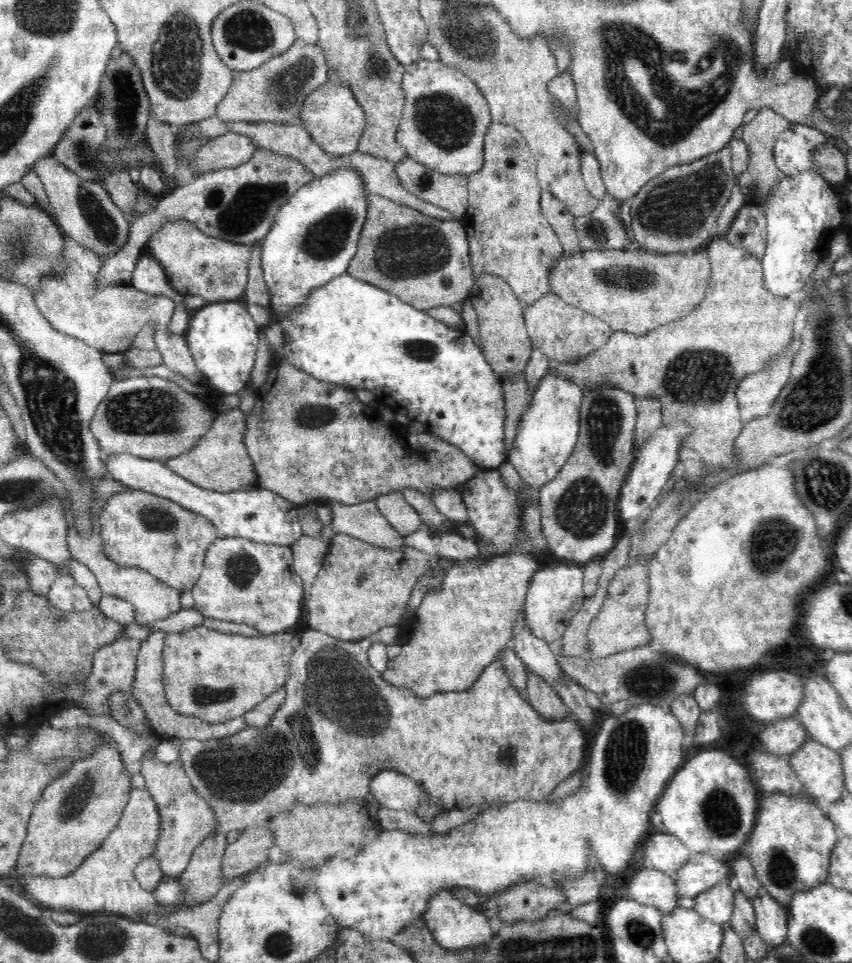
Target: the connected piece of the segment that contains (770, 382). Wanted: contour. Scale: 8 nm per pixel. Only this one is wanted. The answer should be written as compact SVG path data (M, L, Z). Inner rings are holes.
M794 336L786 356L778 358L764 372L752 374L744 378L744 382L740 382L738 402L740 402L740 419L743 425L761 418L764 414L768 414L768 410L772 410L772 402L780 396L780 390L790 380L790 366L792 366L796 348L800 348L798 336Z

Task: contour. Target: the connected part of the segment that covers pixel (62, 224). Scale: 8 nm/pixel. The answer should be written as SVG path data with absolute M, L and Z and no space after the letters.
M52 154L39 158L32 165L43 182L53 216L63 234L78 244L94 251L98 256L107 257L119 251L128 240L130 222L114 204L104 185L91 180L82 180L72 170L56 161Z

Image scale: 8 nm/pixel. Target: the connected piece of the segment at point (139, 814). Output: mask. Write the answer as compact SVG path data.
M134 788L130 792L128 805L125 807L124 813L120 817L116 829L112 831L104 840L104 843L98 847L92 854L89 854L80 866L76 867L68 876L60 878L52 878L46 875L36 875L33 877L18 878L19 883L25 890L23 895L27 898L34 898L44 908L52 908L52 910L70 910L70 912L95 912L106 909L106 912L120 913L129 918L134 918L144 913L150 914L171 914L179 909L160 907L153 892L149 892L141 888L139 882L134 876L136 865L144 860L144 858L152 857L152 852L156 850L157 843L162 831L160 825L160 813L158 806L148 793L146 788Z

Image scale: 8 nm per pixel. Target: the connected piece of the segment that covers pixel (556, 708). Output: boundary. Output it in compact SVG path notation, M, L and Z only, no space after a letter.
M528 670L527 699L534 710L550 722L552 720L564 720L568 707L562 702L555 688L548 684L541 676Z

